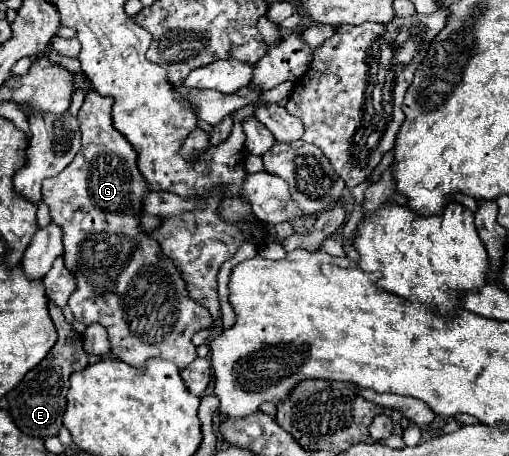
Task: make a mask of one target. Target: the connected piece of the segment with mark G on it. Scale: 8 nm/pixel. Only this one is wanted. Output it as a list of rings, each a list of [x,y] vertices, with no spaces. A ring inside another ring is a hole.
[[[95,90],[87,92],[77,116],[81,122],[83,146],[59,176],[43,182],[43,202],[49,206],[51,218],[63,228],[65,266],[73,270],[77,278],[77,290],[69,298],[69,308],[75,320],[87,326],[99,322],[107,328],[111,352],[119,360],[143,370],[149,358],[159,356],[175,362],[183,370],[197,358],[191,336],[211,322],[209,312],[189,298],[175,264],[161,252],[157,242],[139,230],[141,198],[147,194],[149,186],[137,170],[137,152],[111,124],[111,102],[111,98],[103,98]]]

